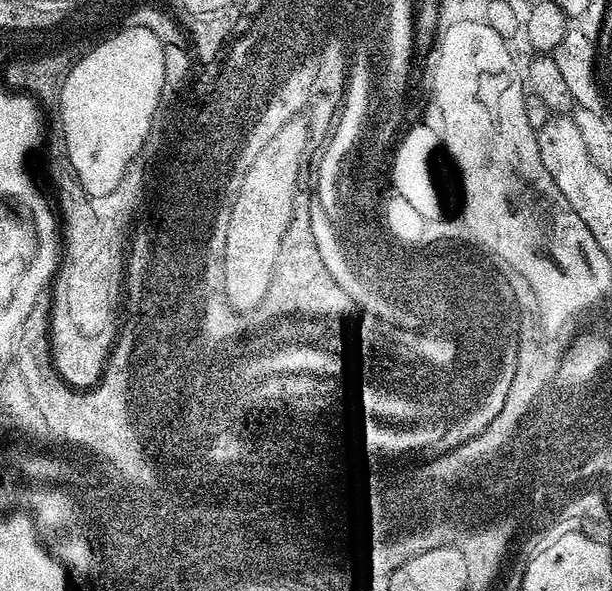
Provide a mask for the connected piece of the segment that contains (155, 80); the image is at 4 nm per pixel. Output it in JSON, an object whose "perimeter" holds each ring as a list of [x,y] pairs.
{"perimeter":[[[129,25],[113,43],[105,43],[101,51],[93,51],[65,83],[65,106],[59,110],[59,126],[65,134],[65,144],[77,180],[95,197],[111,193],[130,170],[129,162],[136,157],[139,149],[147,141],[153,118],[166,94],[163,89],[163,53],[165,43],[149,25]]]}

